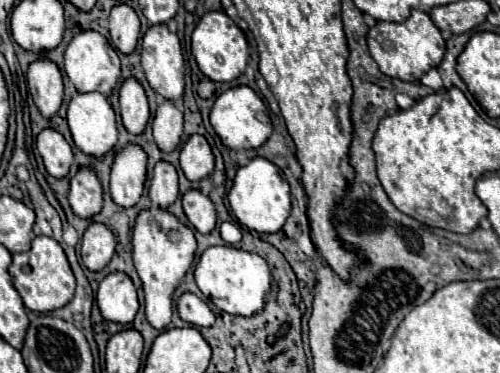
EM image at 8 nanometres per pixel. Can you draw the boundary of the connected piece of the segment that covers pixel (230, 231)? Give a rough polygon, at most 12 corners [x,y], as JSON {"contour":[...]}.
{"contour":[[221,223],[223,241],[235,245],[241,241],[241,229],[237,225]]}

